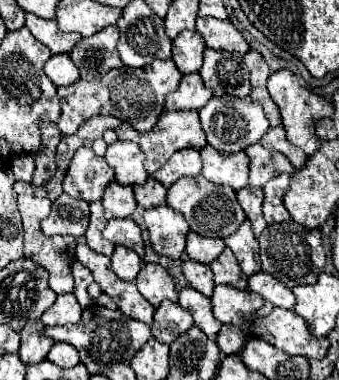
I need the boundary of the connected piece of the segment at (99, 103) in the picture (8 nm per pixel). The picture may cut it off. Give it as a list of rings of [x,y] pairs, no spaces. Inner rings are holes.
[[[153,60],[143,68],[129,68],[129,70],[111,70],[99,82],[77,80],[69,86],[59,86],[57,96],[61,102],[61,116],[59,116],[59,130],[63,136],[75,134],[79,124],[97,114],[111,114],[119,116],[121,122],[131,124],[139,132],[149,132],[165,108],[165,96],[177,90],[181,82],[181,72],[175,68],[173,60]]]

